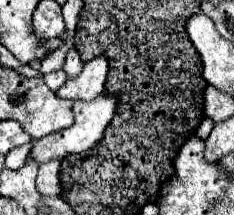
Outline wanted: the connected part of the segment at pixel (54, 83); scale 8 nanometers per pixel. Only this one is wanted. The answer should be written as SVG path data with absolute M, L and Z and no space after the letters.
M60 70L60 72L50 72L50 74L44 76L44 82L46 82L46 86L48 86L52 92L56 92L56 90L66 82L66 72L64 72L64 70Z

